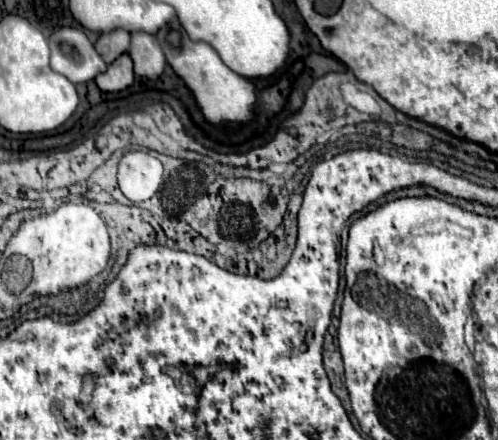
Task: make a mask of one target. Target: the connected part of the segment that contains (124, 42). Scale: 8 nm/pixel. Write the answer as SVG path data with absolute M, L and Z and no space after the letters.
M116 29L110 33L102 33L96 41L96 49L100 53L100 57L110 65L114 63L122 53L128 53L130 49L130 33Z

